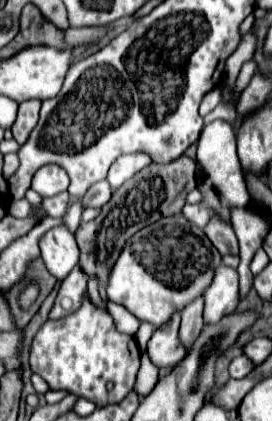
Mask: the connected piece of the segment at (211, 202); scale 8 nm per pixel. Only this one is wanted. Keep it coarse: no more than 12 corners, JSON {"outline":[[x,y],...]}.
{"outline":[[231,124],[203,128],[197,162],[199,204],[183,216],[205,228],[251,200]]}

